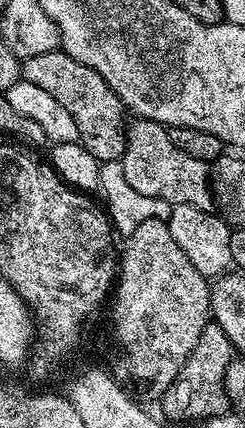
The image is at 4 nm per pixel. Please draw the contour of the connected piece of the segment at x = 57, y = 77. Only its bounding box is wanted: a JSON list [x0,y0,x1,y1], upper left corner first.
[20,51,128,162]

